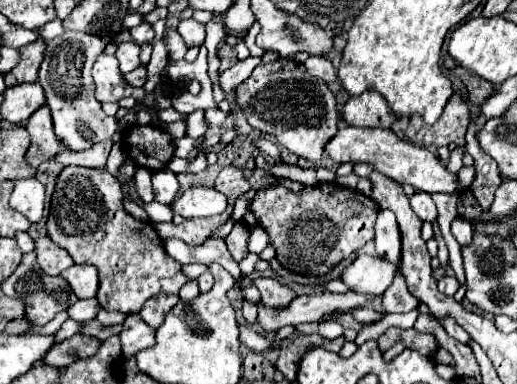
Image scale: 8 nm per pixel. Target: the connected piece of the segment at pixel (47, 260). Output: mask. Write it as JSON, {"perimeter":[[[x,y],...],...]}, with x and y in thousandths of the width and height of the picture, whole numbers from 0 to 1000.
{"perimeter":[[[75,617],[68,628],[68,659],[72,659],[75,695],[91,716],[114,716],[118,706],[145,690],[137,664],[126,648],[118,648],[114,638],[106,638],[95,617]]]}

